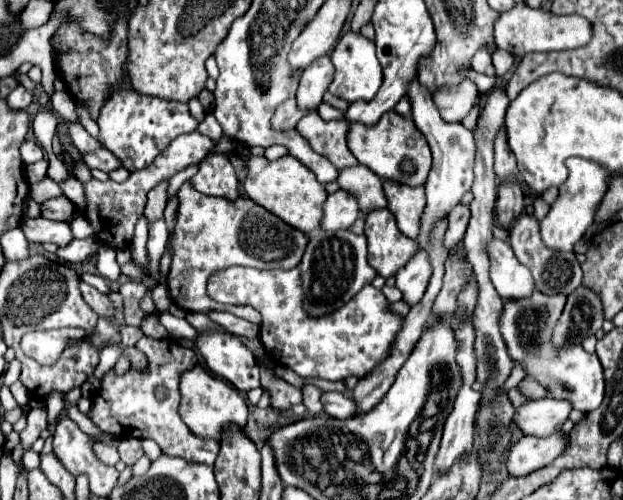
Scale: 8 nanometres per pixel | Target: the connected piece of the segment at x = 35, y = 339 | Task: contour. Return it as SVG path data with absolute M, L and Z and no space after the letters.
M81 328L29 332L21 340L21 348L27 356L35 358L39 364L55 364L61 352L65 350L65 342L69 338L83 338L83 336L85 336L85 330Z

